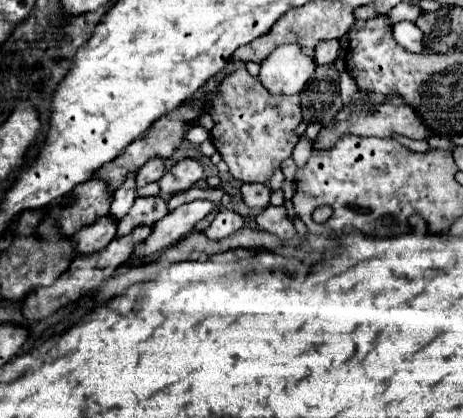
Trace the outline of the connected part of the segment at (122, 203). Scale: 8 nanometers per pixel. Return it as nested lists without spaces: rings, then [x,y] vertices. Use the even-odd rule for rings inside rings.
[[[130,173],[120,189],[114,191],[114,201],[110,207],[110,215],[122,219],[136,199],[136,173]]]

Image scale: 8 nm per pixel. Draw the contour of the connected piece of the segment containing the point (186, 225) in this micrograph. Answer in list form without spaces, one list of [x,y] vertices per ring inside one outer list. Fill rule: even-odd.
[[[192,201],[192,203],[186,203],[186,205],[170,211],[164,219],[160,219],[152,227],[152,235],[136,247],[136,253],[152,255],[152,253],[158,253],[158,251],[178,243],[182,237],[186,237],[194,229],[194,225],[200,219],[210,215],[214,209],[216,209],[216,205],[212,201]]]

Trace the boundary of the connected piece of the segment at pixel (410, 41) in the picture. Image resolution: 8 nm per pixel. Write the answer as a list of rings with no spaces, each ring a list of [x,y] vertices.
[[[410,21],[394,25],[394,39],[412,53],[424,53],[424,33]]]

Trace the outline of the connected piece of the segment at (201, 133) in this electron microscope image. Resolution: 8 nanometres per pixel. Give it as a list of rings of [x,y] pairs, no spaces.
[[[196,125],[186,133],[184,139],[198,146],[202,142],[211,139],[210,130]]]

